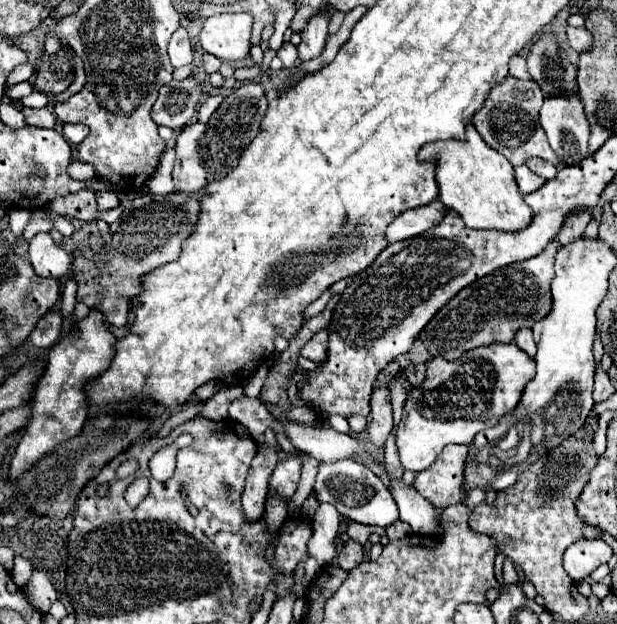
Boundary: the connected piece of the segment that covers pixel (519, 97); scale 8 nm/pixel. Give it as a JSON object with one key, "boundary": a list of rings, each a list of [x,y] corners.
{"boundary":[[[508,77],[504,83],[496,85],[482,111],[474,117],[474,127],[480,133],[480,137],[498,153],[502,153],[514,167],[524,165],[530,157],[540,157],[550,163],[558,163],[556,155],[552,153],[546,133],[538,121],[538,111],[542,107],[544,93],[540,93],[540,87],[534,81],[520,81],[514,77]]]}

